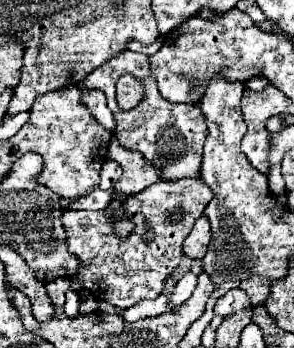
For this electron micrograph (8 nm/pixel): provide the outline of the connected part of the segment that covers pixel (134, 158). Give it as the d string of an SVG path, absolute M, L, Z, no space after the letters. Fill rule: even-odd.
M112 138L108 144L108 158L118 162L124 168L124 174L118 180L118 184L114 186L114 198L110 200L106 212L110 214L112 220L116 220L114 234L120 238L126 238L128 234L132 234L132 222L126 216L126 212L120 210L124 200L128 196L134 196L134 194L146 190L154 182L160 182L162 178L158 178L158 170L154 170L154 166L150 166L150 162L146 162L142 158L142 154L138 154L136 150L130 152L130 150L122 148L116 138Z

